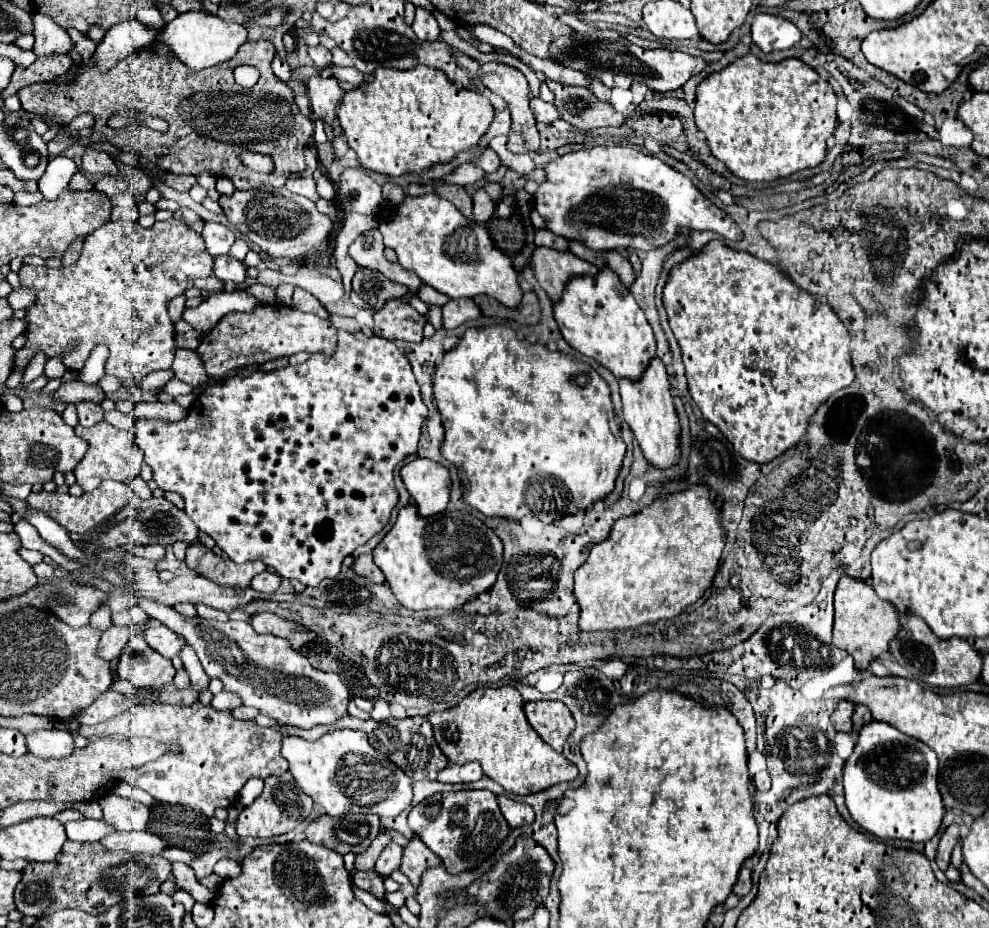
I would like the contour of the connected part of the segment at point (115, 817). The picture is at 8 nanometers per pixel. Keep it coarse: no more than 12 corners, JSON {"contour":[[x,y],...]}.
{"contour":[[106,794],[104,820],[120,832],[144,830],[150,808]]}

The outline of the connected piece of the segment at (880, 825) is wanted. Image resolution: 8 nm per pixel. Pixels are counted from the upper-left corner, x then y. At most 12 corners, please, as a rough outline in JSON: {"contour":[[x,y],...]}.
{"contour":[[868,722],[844,764],[846,806],[880,840],[928,842],[938,758]]}

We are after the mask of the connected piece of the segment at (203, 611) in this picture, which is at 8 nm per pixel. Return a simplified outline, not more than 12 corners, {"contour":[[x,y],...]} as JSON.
{"contour":[[196,606],[198,616],[206,620],[226,622],[226,612],[214,610],[214,608]]}

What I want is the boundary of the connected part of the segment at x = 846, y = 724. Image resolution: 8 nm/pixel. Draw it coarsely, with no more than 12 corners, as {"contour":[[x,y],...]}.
{"contour":[[842,700],[832,714],[838,732],[852,730],[854,704]]}

